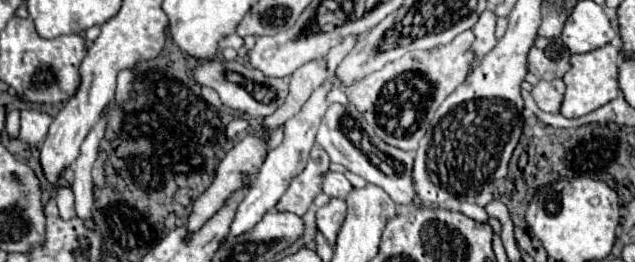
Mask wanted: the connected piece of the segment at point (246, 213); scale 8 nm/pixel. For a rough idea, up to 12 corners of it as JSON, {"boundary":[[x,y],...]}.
{"boundary":[[334,79],[280,127],[230,237],[252,229],[306,167]]}

